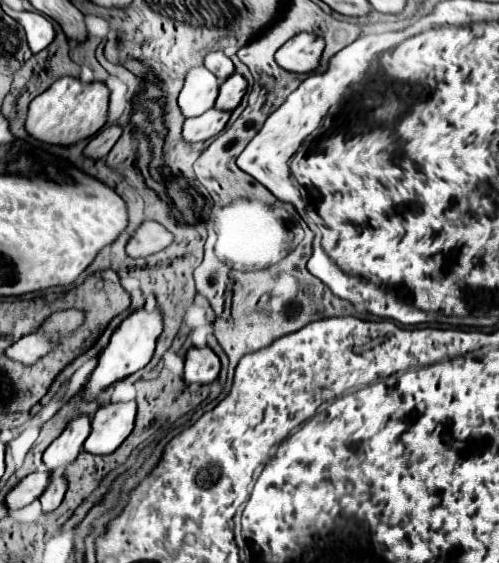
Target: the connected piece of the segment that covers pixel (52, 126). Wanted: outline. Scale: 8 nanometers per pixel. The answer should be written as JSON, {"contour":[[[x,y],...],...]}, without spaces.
{"contour":[[[62,77],[52,83],[42,95],[38,95],[30,103],[30,111],[26,117],[26,131],[34,139],[50,145],[74,145],[82,139],[94,137],[106,123],[108,117],[110,91],[104,83],[82,83],[74,77]]]}

